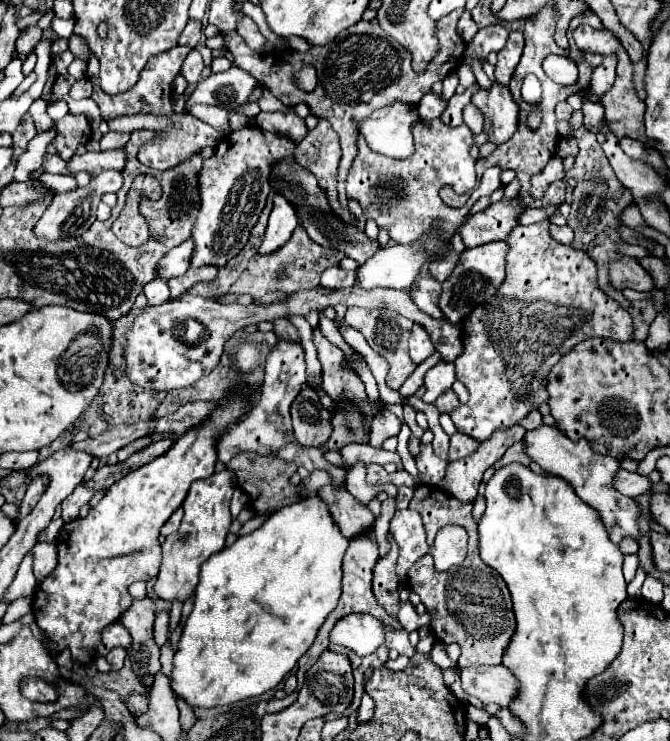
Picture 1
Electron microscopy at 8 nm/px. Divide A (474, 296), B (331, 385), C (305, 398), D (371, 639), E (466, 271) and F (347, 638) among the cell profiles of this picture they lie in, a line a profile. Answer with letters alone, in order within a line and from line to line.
A E
B
C
D F

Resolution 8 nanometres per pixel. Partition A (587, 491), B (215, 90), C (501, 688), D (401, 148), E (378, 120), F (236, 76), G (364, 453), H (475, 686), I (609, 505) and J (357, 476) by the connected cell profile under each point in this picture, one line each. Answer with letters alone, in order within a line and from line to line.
A I
B F
C H
D E
G
J

